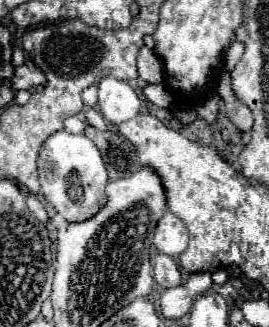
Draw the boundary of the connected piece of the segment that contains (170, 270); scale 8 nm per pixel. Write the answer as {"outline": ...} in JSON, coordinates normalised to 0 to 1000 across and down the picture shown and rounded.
{"outline":[[[591,774],[569,798],[569,841],[576,841],[576,859],[606,884],[658,878],[673,865],[673,817],[658,810],[658,798],[643,786],[606,780],[606,774]]]}

